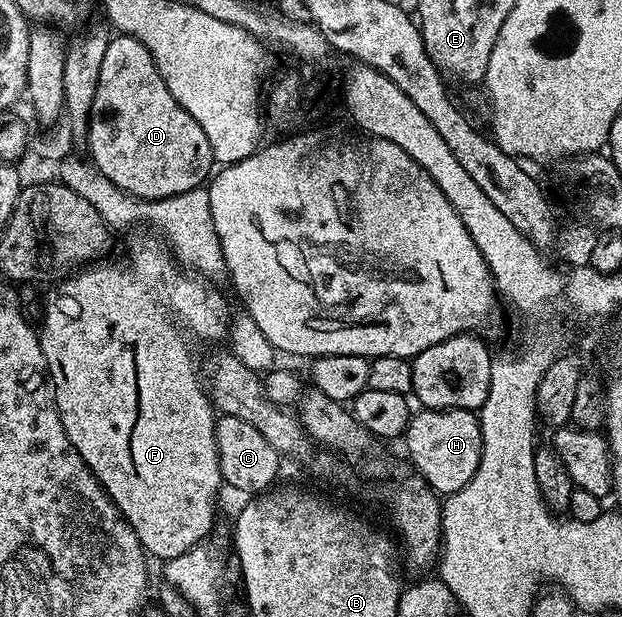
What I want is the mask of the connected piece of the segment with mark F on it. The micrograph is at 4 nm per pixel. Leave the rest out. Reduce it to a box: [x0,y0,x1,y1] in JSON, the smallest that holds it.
[40,235,232,562]

